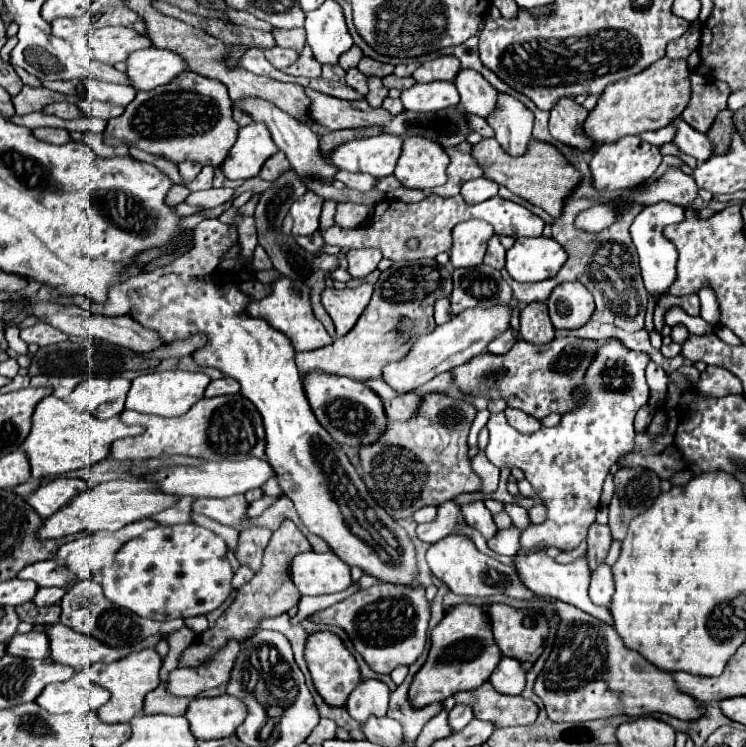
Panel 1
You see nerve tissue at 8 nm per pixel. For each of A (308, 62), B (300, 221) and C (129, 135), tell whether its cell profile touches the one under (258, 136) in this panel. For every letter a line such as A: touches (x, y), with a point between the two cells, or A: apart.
A: apart
B: apart
C: touches (230, 147)

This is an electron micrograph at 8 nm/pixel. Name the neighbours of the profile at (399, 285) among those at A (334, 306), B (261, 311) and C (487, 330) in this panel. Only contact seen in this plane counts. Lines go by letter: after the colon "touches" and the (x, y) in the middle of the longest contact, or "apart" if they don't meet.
A: touches (359, 316)
B: touches (316, 348)
C: touches (407, 352)

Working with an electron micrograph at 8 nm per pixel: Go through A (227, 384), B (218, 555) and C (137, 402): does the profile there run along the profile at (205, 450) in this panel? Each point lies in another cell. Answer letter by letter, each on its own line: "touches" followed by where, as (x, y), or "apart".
A: touches (221, 394)
B: apart
C: touches (164, 416)

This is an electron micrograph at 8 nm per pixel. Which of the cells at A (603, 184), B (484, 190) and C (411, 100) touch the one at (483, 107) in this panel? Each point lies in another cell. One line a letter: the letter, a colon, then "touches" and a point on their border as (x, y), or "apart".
A: apart
B: apart
C: touches (458, 92)

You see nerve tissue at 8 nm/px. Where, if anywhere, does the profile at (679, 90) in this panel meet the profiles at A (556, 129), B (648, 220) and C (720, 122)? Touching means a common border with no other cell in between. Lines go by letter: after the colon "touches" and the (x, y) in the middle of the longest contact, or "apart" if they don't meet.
A: touches (584, 131)
B: apart
C: apart

